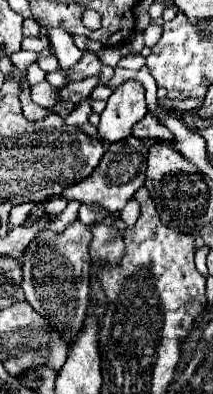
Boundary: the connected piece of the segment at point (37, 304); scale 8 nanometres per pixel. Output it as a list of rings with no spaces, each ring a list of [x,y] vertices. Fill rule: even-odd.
[[[80,221],[68,225],[64,233],[38,233],[26,249],[26,261],[22,267],[22,289],[26,301],[36,309],[36,313],[48,319],[60,337],[68,341],[68,347],[76,343],[80,331],[84,329],[90,305],[90,241],[92,233]]]

